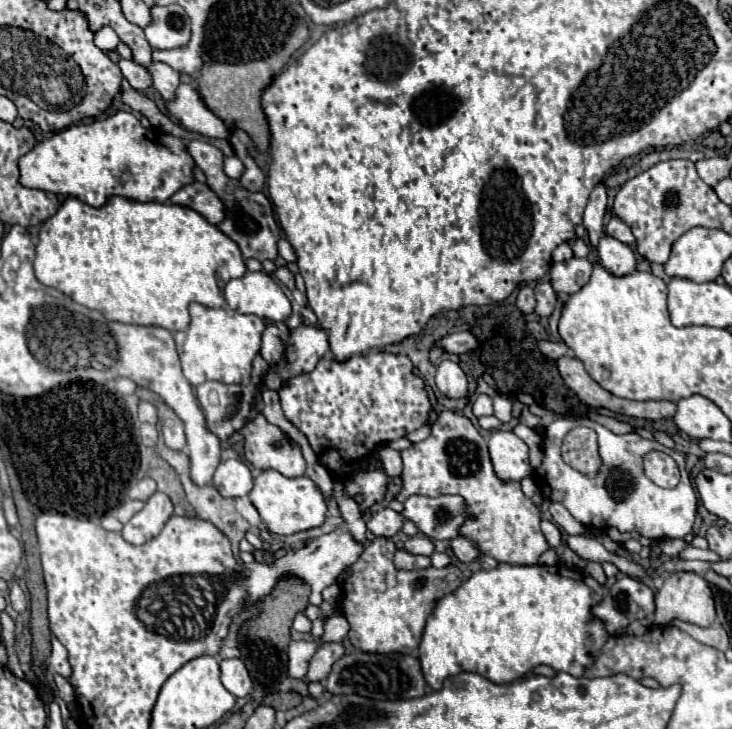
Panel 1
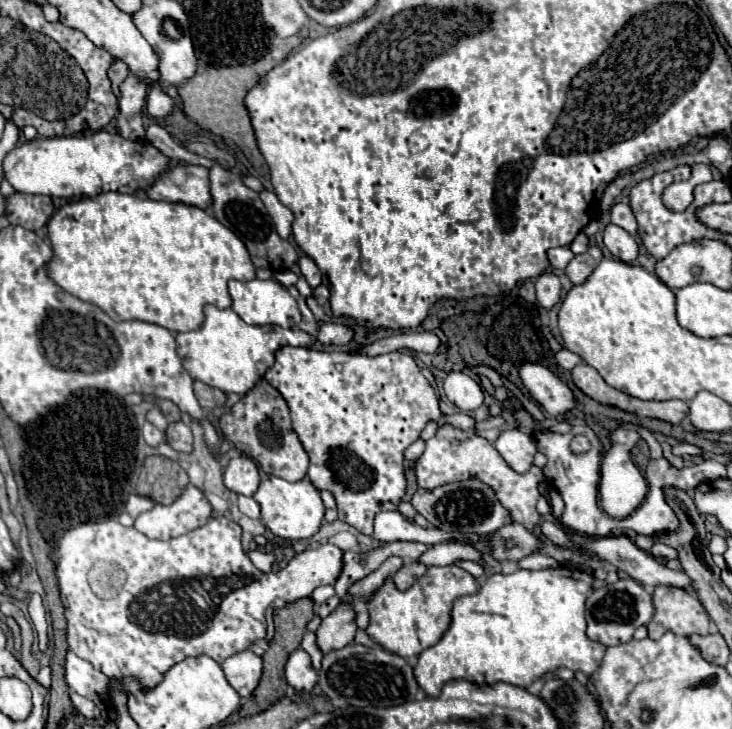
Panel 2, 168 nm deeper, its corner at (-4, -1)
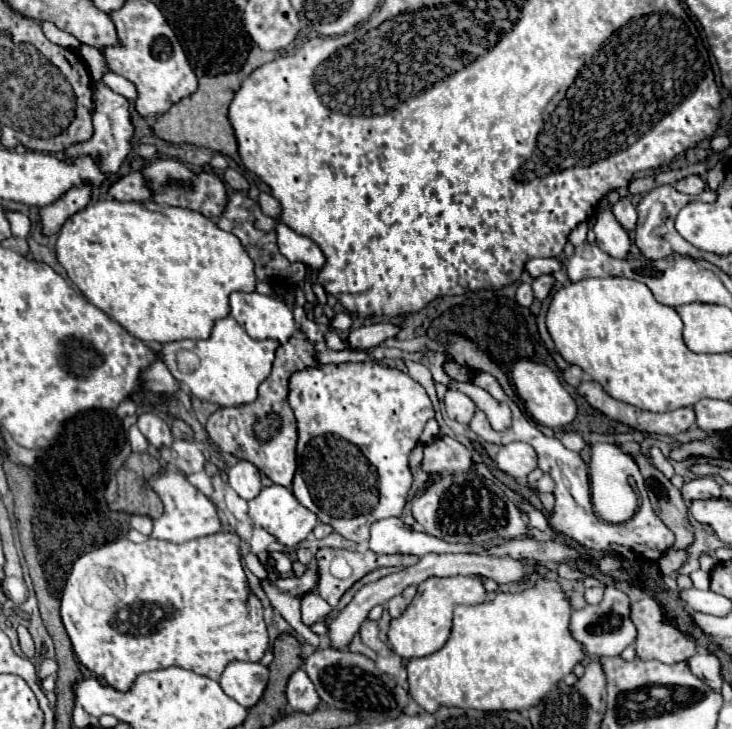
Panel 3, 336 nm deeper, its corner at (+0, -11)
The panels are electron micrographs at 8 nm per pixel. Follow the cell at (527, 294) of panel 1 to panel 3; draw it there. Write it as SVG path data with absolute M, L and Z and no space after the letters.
M522 283L518 289L516 289L516 301L522 305L522 307L530 307L532 301L534 301L534 295L532 295L532 287L528 283Z

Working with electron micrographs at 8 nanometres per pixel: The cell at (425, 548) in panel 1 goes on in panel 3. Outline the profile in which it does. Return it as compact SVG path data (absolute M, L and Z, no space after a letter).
M322 547L316 553L316 571L318 571L316 593L336 609L336 603L342 597L342 593L348 587L352 587L352 583L362 579L368 571L374 571L378 567L410 567L416 563L418 563L418 557L414 557L414 555L378 555L374 551L358 553L358 551L348 551L348 549Z

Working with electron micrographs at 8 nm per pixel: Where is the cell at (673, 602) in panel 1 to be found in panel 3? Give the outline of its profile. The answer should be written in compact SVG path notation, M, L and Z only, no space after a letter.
M644 595L642 599L638 599L630 605L630 621L634 623L634 627L638 631L634 647L636 647L636 655L642 661L656 659L656 661L662 661L666 665L672 665L672 663L688 661L696 653L696 643L686 633L678 631L670 621L666 621L666 611L650 595Z

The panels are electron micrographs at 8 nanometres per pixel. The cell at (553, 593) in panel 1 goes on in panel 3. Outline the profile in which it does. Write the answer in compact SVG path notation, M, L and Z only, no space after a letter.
M540 579L534 587L522 593L496 593L494 601L456 607L452 633L444 647L432 655L408 661L410 697L428 713L436 713L440 707L478 711L522 711L534 707L584 657L584 649L568 631L570 613L570 599L562 593L556 581L548 579Z

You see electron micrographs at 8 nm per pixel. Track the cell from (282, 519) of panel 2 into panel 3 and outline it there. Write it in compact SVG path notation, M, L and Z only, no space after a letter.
M282 485L264 487L262 493L254 499L250 499L248 503L250 503L250 519L252 519L254 527L266 529L268 533L272 533L286 547L296 547L302 539L308 537L308 533L318 523L316 515L312 511L308 511L304 505L300 505L296 501L296 497L292 495L292 491L288 487L282 487Z

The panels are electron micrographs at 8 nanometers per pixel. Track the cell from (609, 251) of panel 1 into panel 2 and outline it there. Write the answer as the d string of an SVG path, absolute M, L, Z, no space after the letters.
M608 225L604 229L604 245L612 253L612 257L616 257L624 263L632 263L638 257L638 245L636 245L634 237L624 233L624 229L620 229L616 225Z

